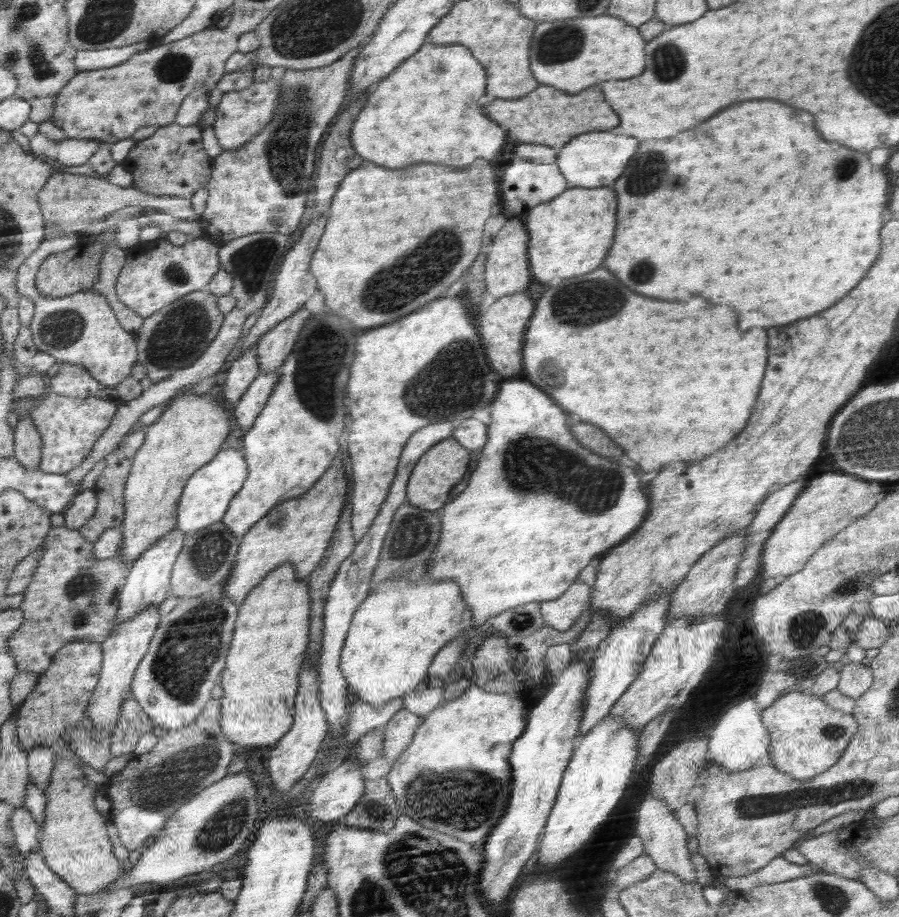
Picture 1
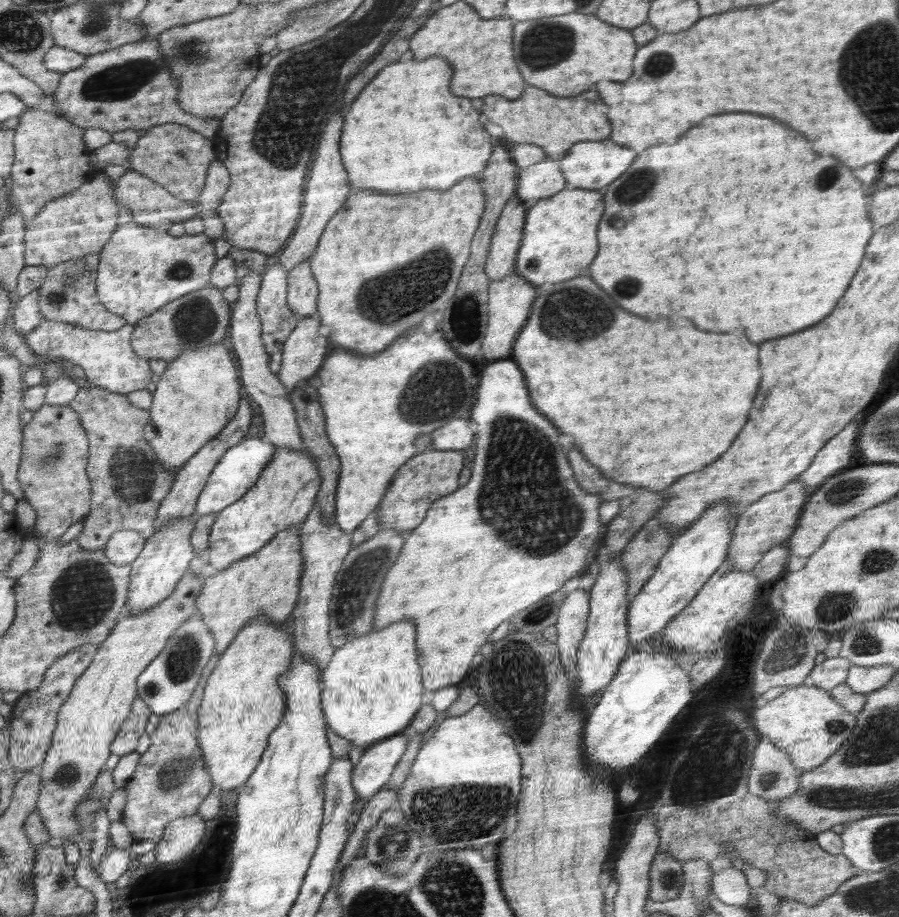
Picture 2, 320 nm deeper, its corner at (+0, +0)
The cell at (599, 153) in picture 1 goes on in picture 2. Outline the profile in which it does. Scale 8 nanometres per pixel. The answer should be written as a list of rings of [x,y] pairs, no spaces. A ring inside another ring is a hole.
[[[577,142],[569,148],[564,158],[558,161],[567,187],[586,190],[604,190],[614,182],[636,158],[636,152],[626,146],[616,146],[612,142]]]

